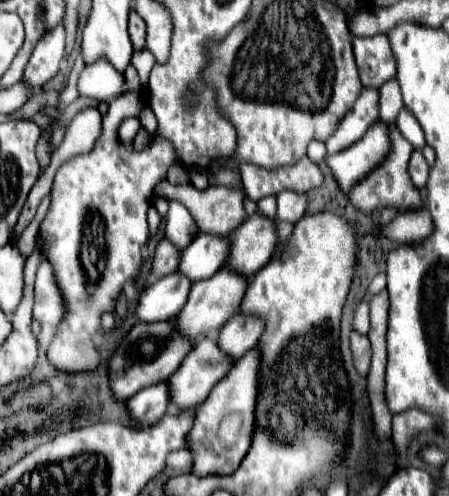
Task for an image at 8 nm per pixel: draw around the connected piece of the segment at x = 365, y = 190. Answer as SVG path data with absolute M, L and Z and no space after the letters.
M394 128L394 150L386 158L386 162L382 162L376 170L370 172L362 182L358 182L350 190L350 194L348 194L350 202L364 214L372 214L374 210L382 210L382 208L396 208L402 212L422 208L420 192L408 176L408 160L410 160L412 150L414 150L412 144L398 132L398 128Z

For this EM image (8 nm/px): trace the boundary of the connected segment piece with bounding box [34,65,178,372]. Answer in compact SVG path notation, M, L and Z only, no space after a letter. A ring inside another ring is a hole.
M132 65L127 67L124 77L124 94L110 102L110 108L102 118L102 134L94 148L86 154L74 156L58 168L50 190L50 208L40 224L40 234L48 244L48 260L54 268L50 262L44 262L44 266L38 268L34 318L40 324L60 324L66 316L64 326L58 330L48 348L50 364L64 372L86 372L98 366L100 360L94 350L94 336L100 332L100 316L106 312L102 316L102 326L104 330L112 328L114 316L108 312L114 310L124 282L134 278L138 266L142 264L140 248L146 244L150 234L146 210L154 196L154 188L162 182L162 178L166 178L168 168L178 162L174 146L156 134L150 146L142 152L126 148L120 142L120 122L128 116L138 116L144 106L142 96L138 94L141 91L140 78ZM90 212L92 218L88 218ZM86 250L92 254L92 262L100 264L98 280L92 280L82 264L82 252ZM54 270L58 284L54 282ZM80 342L86 344L84 352L78 352Z

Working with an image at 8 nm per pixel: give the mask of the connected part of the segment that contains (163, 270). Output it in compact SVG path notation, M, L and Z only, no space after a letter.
M166 238L160 240L154 260L152 260L152 272L148 276L148 282L156 282L158 278L178 270L178 258L180 258L180 250Z

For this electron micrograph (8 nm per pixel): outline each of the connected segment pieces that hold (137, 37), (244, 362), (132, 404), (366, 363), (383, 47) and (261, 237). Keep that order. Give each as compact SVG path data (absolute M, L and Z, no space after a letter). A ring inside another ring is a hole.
M132 8L130 12L130 20L128 20L128 32L130 32L130 40L134 50L144 48L144 40L146 40L146 24L144 20L138 16L138 12Z
M252 348L246 352L240 360L234 362L226 378L214 386L206 402L202 402L196 408L194 416L194 426L190 428L190 446L188 450L192 452L192 472L196 476L208 476L208 474L232 474L238 466L240 460L246 456L252 440L252 430L254 430L254 406L256 406L256 392L258 392L258 350ZM228 414L238 414L240 416L240 428L238 428L238 438L236 444L230 444L230 450L220 446L218 440L218 428L224 416Z
M166 382L148 386L146 390L140 390L138 394L134 394L134 398L126 400L128 416L140 426L152 426L154 422L158 422L166 412L166 408L168 408Z
M352 332L350 334L350 346L352 346L352 354L354 354L354 364L358 368L360 374L368 374L370 368L370 358L372 358L372 346L368 336Z
M386 34L354 38L352 44L364 88L380 88L380 84L396 76L396 60L392 56Z
M254 214L232 232L230 258L226 260L226 266L250 278L270 262L270 254L274 252L274 248L276 248L274 222L264 218L262 214Z

